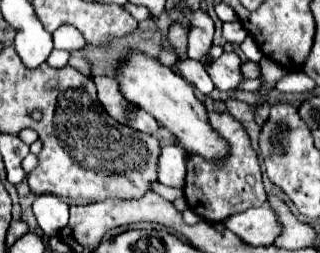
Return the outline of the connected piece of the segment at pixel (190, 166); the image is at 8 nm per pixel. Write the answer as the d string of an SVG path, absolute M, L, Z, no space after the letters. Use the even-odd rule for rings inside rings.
M213 113L211 125L215 125L217 133L223 133L231 145L231 157L223 161L223 165L211 165L201 157L189 155L187 157L187 181L185 181L185 199L189 209L193 209L205 221L223 221L235 213L247 211L251 207L261 207L267 201L263 181L261 181L261 167L257 161L257 153L251 147L249 135L243 125L227 113Z

